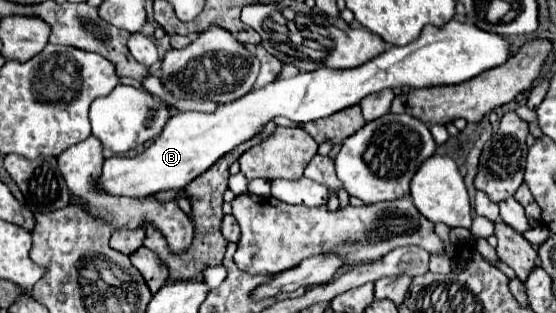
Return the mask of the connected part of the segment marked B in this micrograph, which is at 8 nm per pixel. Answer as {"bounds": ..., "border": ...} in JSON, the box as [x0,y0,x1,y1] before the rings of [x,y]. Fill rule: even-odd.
{"bounds":[97,20,509,198],"border":[[[451,20],[451,22],[443,24],[441,28],[425,26],[421,30],[421,36],[415,42],[409,42],[405,46],[391,46],[381,56],[373,58],[371,62],[365,62],[363,66],[349,68],[349,70],[317,68],[313,72],[301,72],[293,78],[275,80],[261,90],[253,90],[235,102],[219,106],[215,112],[179,112],[173,118],[169,118],[161,136],[157,136],[153,140],[153,144],[147,150],[143,150],[143,154],[107,158],[103,164],[103,174],[97,178],[97,188],[105,194],[127,196],[127,198],[145,198],[149,194],[163,192],[163,190],[181,190],[193,178],[197,178],[209,166],[213,166],[213,162],[217,162],[217,158],[221,158],[229,150],[233,150],[237,144],[255,136],[261,130],[261,126],[267,124],[275,116],[285,116],[293,122],[311,122],[317,118],[325,118],[337,110],[349,108],[349,106],[361,102],[367,94],[373,94],[373,92],[379,92],[385,88],[395,88],[395,86],[397,88],[405,88],[405,86],[407,88],[427,88],[427,86],[437,86],[437,84],[459,84],[459,82],[465,82],[493,66],[503,64],[507,60],[507,56],[509,56],[507,40],[497,34],[485,32],[485,30],[477,28],[475,24],[463,24],[463,22]]]}

